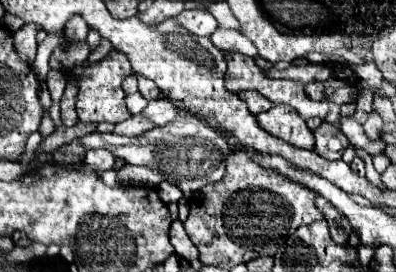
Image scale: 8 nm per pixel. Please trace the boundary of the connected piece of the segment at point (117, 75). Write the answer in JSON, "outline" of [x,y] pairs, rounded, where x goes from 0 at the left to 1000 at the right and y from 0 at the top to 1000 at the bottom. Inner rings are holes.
{"outline":[[[283,188],[273,210],[263,210],[247,232],[202,232],[172,254],[172,283],[192,283],[197,349],[192,349],[192,408],[202,445],[273,445],[273,452],[303,452],[323,438],[333,415],[323,408],[313,379],[313,327],[308,298],[333,268],[333,246],[318,217],[318,202],[303,202],[298,188]]]}

